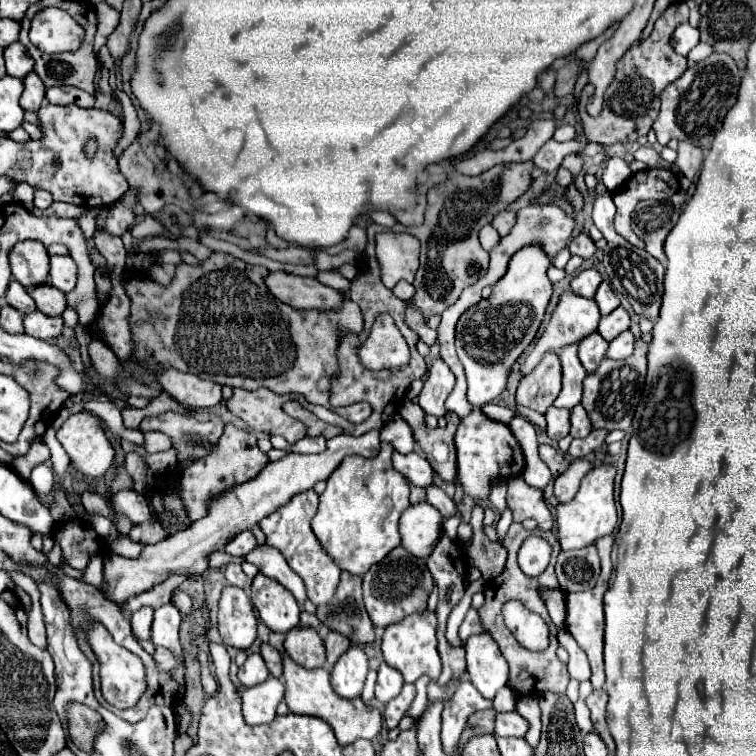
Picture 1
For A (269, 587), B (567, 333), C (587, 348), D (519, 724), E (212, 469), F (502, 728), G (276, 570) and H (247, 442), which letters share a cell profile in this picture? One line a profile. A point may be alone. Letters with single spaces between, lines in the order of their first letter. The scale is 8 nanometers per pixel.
A
B
C
D F
E H
G

